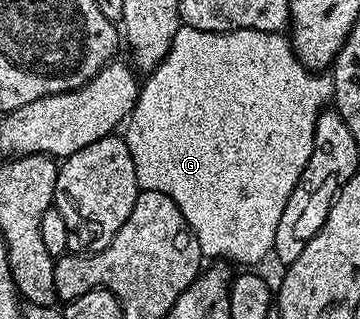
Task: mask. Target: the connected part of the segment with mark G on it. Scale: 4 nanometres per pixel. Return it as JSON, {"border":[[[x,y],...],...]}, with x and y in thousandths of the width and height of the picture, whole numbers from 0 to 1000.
{"border":[[[503,75],[500,91],[483,110],[483,135],[472,141],[472,160],[461,172],[461,185],[450,185],[439,197],[439,210],[397,245],[389,270],[389,295],[378,313],[378,332],[372,335],[372,348],[356,367],[350,401],[342,408],[339,426],[344,445],[361,461],[361,498],[372,498],[372,549],[378,552],[378,571],[389,580],[392,596],[414,592],[417,599],[450,599],[450,611],[472,611],[472,624],[483,624],[483,636],[494,636],[506,674],[517,674],[517,699],[528,699],[528,712],[550,749],[550,774],[569,809],[589,806],[578,812],[633,812],[622,806],[647,806],[650,815],[669,818],[669,824],[678,828],[669,834],[711,837],[711,828],[717,828],[733,803],[747,803],[747,796],[756,793],[761,724],[772,724],[772,687],[783,687],[783,661],[794,661],[794,624],[806,624],[806,599],[817,599],[817,586],[828,574],[828,561],[839,549],[839,536],[850,524],[850,511],[872,473],[872,417],[878,411],[883,373],[889,370],[892,354],[914,339],[922,313],[919,238],[900,223],[853,216],[853,210],[822,182],[822,163],[811,157],[811,132],[789,103],[742,103],[739,97],[706,97],[703,91],[664,91],[661,97],[639,97],[636,103],[586,103],[583,97],[550,97],[539,85]]]}

